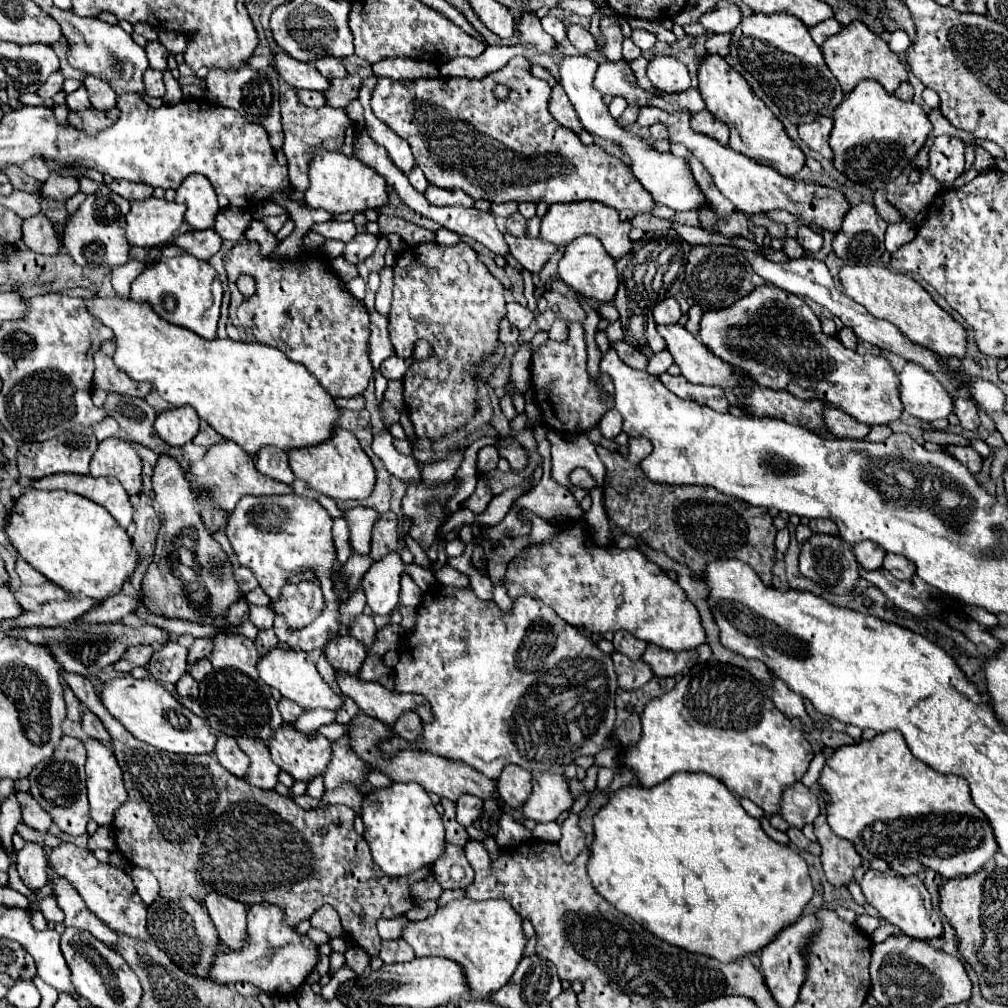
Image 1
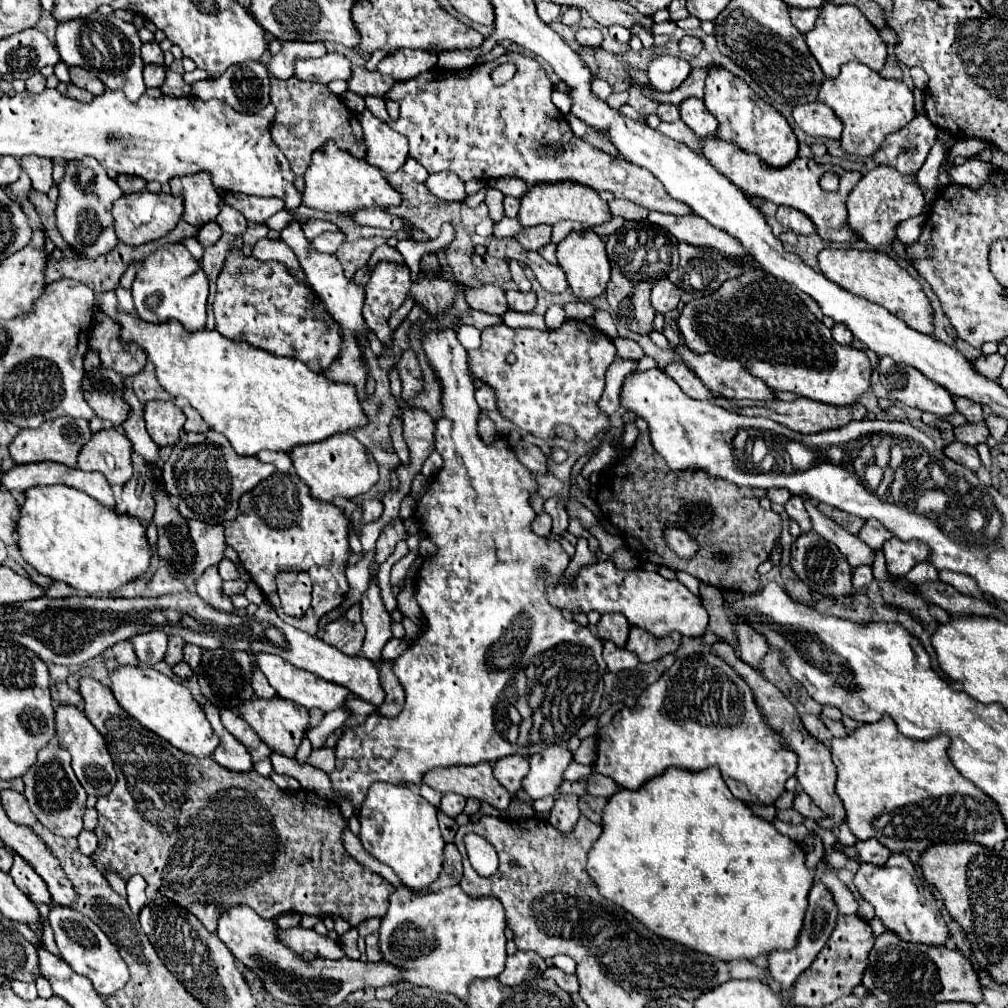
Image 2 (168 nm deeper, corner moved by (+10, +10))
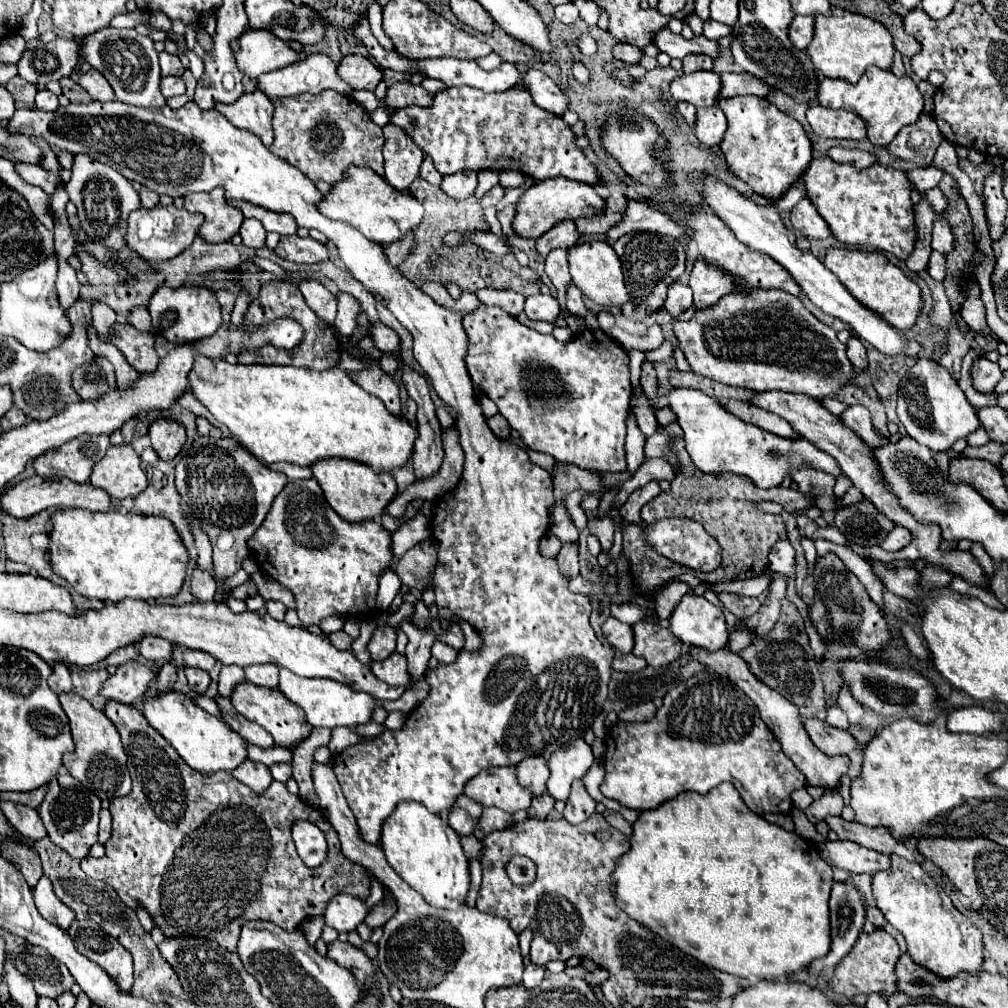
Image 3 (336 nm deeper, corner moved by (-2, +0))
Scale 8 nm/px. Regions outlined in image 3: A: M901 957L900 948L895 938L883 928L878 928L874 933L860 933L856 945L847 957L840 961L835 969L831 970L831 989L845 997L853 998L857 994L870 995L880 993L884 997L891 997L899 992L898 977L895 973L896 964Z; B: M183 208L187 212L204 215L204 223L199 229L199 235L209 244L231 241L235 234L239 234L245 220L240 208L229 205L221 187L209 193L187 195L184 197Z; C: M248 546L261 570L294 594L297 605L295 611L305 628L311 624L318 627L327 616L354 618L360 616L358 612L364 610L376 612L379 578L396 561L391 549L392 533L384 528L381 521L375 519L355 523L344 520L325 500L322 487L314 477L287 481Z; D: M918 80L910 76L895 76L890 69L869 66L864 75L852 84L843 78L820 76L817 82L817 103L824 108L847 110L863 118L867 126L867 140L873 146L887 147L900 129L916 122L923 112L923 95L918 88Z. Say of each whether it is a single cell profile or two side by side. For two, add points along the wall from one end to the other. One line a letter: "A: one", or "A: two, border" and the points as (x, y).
A: one
B: one
C: one
D: one

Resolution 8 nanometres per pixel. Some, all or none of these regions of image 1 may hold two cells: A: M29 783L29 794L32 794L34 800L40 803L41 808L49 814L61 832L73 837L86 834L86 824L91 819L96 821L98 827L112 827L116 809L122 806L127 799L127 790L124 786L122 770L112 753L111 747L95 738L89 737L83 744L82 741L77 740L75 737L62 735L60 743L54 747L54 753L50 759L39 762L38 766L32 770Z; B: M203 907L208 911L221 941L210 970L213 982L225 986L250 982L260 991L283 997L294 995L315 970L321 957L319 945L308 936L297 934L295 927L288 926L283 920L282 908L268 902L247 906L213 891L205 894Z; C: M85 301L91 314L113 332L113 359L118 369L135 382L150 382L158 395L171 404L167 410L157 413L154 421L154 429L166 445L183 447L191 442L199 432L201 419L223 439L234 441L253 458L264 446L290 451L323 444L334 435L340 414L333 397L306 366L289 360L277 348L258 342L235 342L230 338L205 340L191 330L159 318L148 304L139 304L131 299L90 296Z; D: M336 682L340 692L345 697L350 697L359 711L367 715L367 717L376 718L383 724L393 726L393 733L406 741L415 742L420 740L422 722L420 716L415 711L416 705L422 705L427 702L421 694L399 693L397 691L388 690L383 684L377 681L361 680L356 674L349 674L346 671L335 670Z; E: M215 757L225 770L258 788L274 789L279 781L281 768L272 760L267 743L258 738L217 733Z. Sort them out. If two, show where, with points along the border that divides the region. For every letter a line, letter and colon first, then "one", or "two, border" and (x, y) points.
A: two, border (84, 744), (83, 748), (86, 752), (84, 776), (91, 818)
B: two, border (248, 906), (246, 911), (246, 942), (239, 950), (229, 949), (221, 943)
C: two, border (171, 407), (189, 405), (201, 418)
D: two, border (414, 711), (403, 712), (393, 725)
E: two, border (235, 737), (237, 745), (250, 761), (245, 777)

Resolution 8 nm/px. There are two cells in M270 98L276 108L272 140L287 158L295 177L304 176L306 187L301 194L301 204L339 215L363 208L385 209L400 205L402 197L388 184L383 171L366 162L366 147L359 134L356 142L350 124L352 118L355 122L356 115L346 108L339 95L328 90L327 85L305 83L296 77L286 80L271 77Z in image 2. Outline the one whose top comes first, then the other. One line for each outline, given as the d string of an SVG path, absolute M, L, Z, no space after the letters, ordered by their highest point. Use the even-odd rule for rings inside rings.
M271 77L270 98L276 108L271 137L276 147L287 158L295 177L305 174L313 152L329 140L333 140L337 148L348 152L354 158L365 159L364 141L359 139L358 134L358 142L356 142L356 134L350 124L352 118L355 122L356 115L346 108L339 95L328 90L327 85L305 83L302 80L297 80L296 77L286 80Z
M333 140L325 142L321 148L313 152L303 176L306 187L301 194L301 204L322 212L346 215L363 208L385 209L398 206L402 201L399 192L388 184L383 171L368 164L365 159L354 158L348 152L343 152L337 148Z

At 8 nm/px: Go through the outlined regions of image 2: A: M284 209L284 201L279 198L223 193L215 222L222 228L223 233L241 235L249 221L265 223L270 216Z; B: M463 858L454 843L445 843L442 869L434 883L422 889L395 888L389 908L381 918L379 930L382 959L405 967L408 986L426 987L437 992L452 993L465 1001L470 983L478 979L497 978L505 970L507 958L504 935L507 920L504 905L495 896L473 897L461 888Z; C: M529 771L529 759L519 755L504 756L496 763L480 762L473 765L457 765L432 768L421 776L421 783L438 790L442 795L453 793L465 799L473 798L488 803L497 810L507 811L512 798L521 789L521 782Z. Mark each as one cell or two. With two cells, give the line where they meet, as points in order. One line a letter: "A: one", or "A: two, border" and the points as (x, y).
A: two, border (222, 202), (235, 207), (249, 220)
B: two, border (459, 884), (443, 887), (438, 891), (432, 891), (424, 895), (415, 894), (411, 889)
C: two, border (492, 764), (493, 777), (512, 797)

